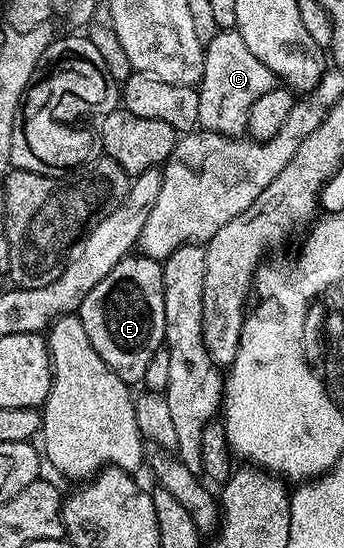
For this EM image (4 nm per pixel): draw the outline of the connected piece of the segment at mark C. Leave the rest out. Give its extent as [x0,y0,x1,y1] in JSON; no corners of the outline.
[197,30,277,139]

